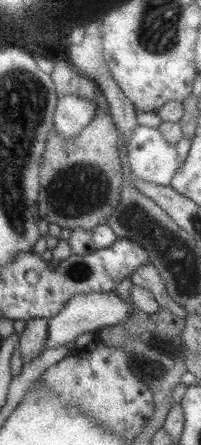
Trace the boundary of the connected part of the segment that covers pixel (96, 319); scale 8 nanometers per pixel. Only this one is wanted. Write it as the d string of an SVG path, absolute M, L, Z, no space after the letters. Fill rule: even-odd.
M115 291L108 293L92 292L72 296L54 317L47 320L48 335L46 335L42 351L50 348L65 347L68 342L75 340L81 333L94 333L103 326L122 323L124 319L130 317L130 313L134 313L134 309L134 304L130 300L124 301L118 298Z

